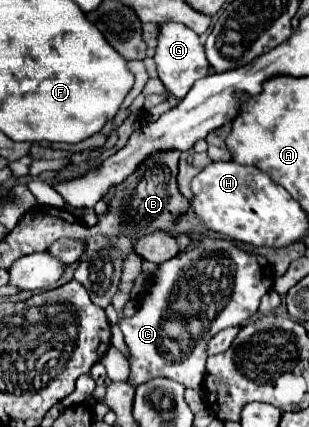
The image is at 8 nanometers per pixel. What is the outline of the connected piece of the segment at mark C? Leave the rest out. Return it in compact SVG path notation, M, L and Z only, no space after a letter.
M202 237L194 247L188 247L166 263L160 263L156 273L150 275L150 287L136 301L136 313L120 323L124 343L130 353L128 381L138 387L150 379L166 377L182 383L184 387L198 389L206 371L208 341L226 327L236 327L250 321L258 313L260 297L272 289L272 283L272 267L262 255L242 251L232 239L222 237Z

